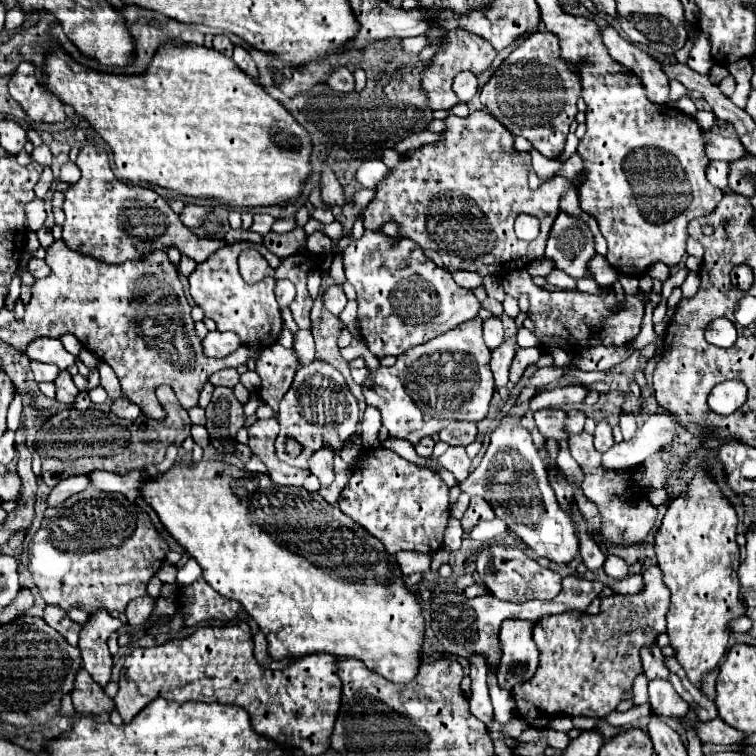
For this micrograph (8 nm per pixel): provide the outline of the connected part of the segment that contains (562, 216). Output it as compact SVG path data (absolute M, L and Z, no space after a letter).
M559 212L547 240L545 258L551 260L557 270L579 280L591 276L587 266L595 254L595 238L589 226L567 212Z

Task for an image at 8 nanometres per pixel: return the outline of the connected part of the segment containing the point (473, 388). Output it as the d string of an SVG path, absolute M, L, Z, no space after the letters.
M477 316L425 344L409 348L397 358L393 366L389 368L379 366L375 372L369 372L367 380L363 382L365 402L367 406L375 406L381 412L381 422L393 438L403 438L409 440L411 444L417 444L425 436L439 434L443 428L447 428L449 422L455 420L479 422L487 418L489 402L493 398L493 374L489 370L491 352L489 348L485 348L481 324L483 320Z

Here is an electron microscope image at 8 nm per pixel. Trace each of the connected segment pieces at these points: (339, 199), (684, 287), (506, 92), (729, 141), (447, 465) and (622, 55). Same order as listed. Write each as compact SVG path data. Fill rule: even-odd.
M323 162L323 184L321 184L321 196L329 206L345 206L349 204L345 196L345 188L337 182L331 168Z
M689 272L687 278L681 285L682 297L691 298L699 290L700 287L700 278L699 275L695 272Z
M533 32L519 48L515 48L491 80L481 90L481 104L511 132L525 136L535 150L547 158L559 158L569 134L569 126L577 114L577 98L581 96L581 80L561 58L559 38L551 32ZM535 80L531 86L529 82Z
M713 132L713 136L709 136L707 152L709 152L711 160L727 160L727 162L735 162L735 160L747 156L747 150L737 136L725 138L717 132Z
M455 446L455 448L449 448L443 456L435 458L435 464L437 464L437 468L443 468L443 470L449 470L451 474L455 474L455 478L461 482L469 474L471 458L467 456L465 448Z
M613 26L601 28L601 34L603 44L609 48L613 60L617 60L625 68L629 68L629 72L639 76L649 100L653 100L653 104L665 104L669 96L669 78L663 72L661 62L639 46L635 46L633 42L627 42Z

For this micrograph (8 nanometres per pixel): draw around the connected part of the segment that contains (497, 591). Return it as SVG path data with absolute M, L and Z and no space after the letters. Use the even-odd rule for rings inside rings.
M489 546L477 558L477 572L491 594L505 602L527 602L527 600L551 600L561 592L561 576L549 568L537 564L537 560L523 554L521 548L513 546Z

